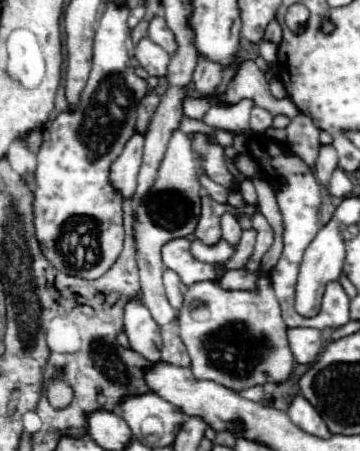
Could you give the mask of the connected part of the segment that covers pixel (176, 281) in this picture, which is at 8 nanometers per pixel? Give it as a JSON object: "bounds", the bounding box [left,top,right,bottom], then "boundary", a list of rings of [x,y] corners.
{"bounds":[164,270,188,308],"boundary":[[[166,270],[164,272],[164,288],[166,288],[170,304],[174,308],[180,308],[182,300],[184,300],[184,294],[186,294],[188,288],[182,284],[182,280],[178,278],[178,274],[174,274],[174,270]]]}

